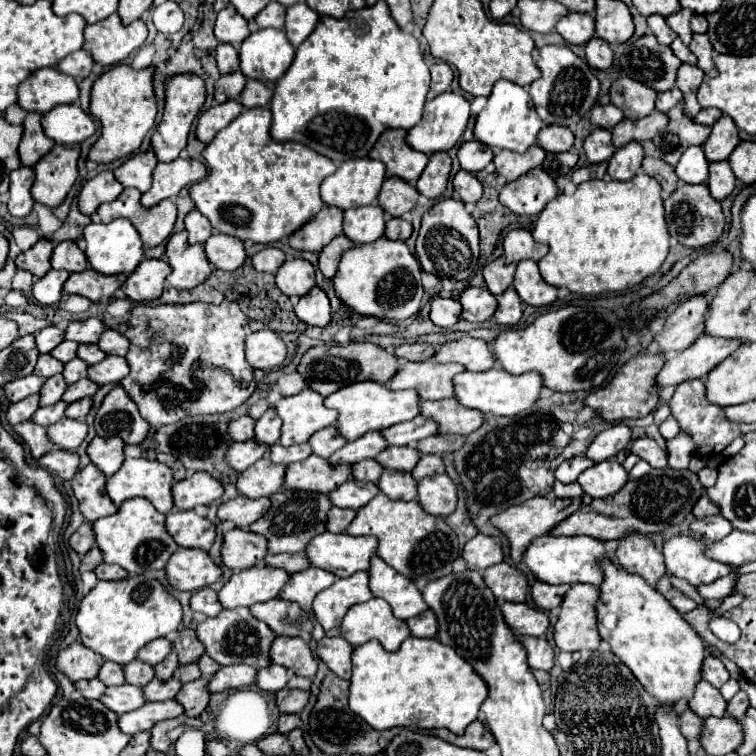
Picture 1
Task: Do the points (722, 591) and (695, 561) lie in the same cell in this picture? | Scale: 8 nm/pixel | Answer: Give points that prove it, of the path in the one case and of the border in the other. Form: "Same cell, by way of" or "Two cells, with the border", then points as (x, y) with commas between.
Two cells, with the border (697, 586), (713, 583), (714, 581), (716, 581), (716, 579), (729, 575), (732, 572), (732, 568)

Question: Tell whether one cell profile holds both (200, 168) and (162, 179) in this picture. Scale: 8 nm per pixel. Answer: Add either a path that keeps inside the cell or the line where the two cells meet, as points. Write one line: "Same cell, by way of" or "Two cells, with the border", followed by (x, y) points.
Same cell, by way of (181, 175)

